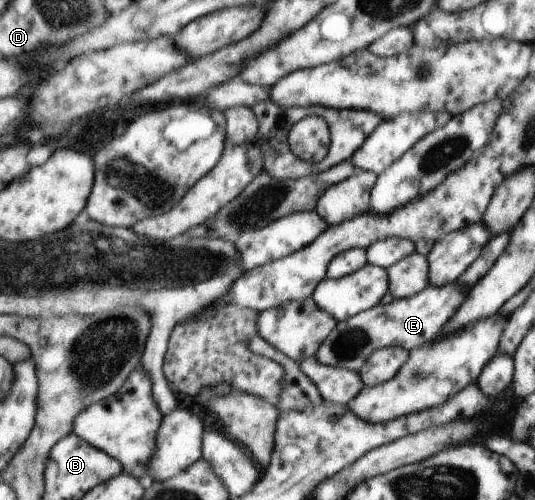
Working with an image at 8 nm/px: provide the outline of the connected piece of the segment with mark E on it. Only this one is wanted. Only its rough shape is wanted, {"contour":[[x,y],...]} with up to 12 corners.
{"contour":[[428,285],[339,321],[314,356],[358,372],[436,339],[467,291]]}

